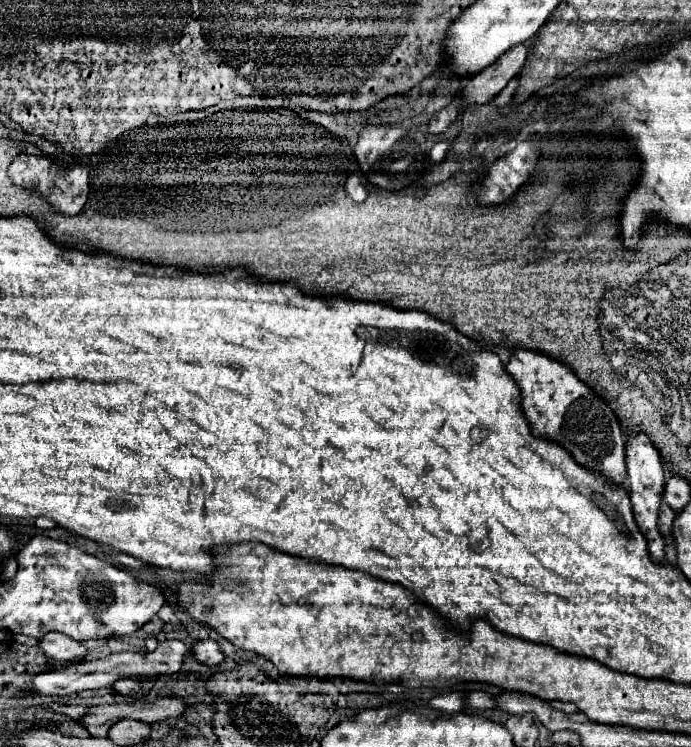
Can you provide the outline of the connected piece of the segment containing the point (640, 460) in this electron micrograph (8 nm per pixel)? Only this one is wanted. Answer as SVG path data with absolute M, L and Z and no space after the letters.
M637 433L637 435L629 435L629 439L627 439L625 461L627 461L627 481L629 481L629 493L631 493L631 505L633 505L635 521L647 539L653 561L663 561L665 559L663 537L657 529L657 513L659 513L661 493L663 493L663 485L665 485L665 471L663 471L661 455L645 433Z

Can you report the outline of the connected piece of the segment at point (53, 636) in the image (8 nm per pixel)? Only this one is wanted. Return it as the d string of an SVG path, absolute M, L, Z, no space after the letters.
M49 633L49 635L45 635L43 639L39 639L37 647L39 647L49 659L53 659L53 661L57 661L57 663L77 661L77 659L81 659L81 657L87 653L87 649L81 647L81 643L69 639L69 637L65 637L65 635L61 635L61 633Z

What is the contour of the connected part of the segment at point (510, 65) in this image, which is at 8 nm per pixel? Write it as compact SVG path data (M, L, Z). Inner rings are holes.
M515 45L505 51L493 65L485 67L481 73L473 75L469 83L463 87L463 99L467 103L489 103L497 93L505 89L505 85L515 77L527 59L527 45Z

